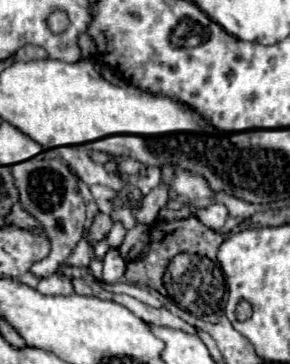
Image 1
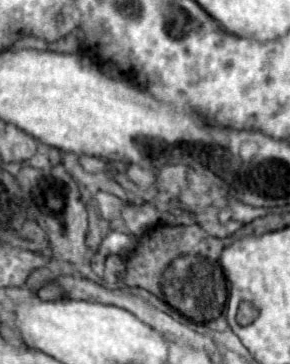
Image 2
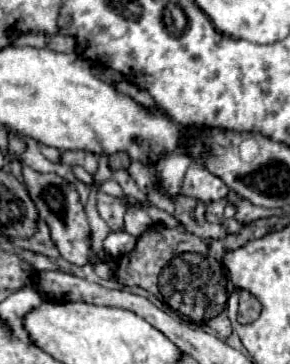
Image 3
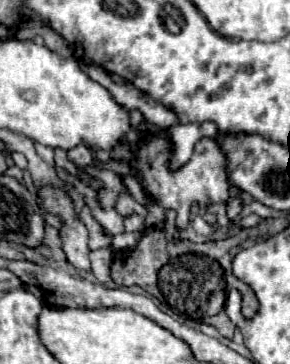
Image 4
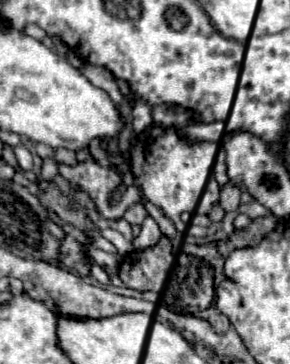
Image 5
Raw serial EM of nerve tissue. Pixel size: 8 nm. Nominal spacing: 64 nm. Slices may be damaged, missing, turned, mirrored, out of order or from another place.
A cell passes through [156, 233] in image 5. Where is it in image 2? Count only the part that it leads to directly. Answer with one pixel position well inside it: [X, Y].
[113, 243]

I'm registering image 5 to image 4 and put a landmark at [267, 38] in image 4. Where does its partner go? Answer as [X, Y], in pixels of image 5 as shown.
[259, 35]

